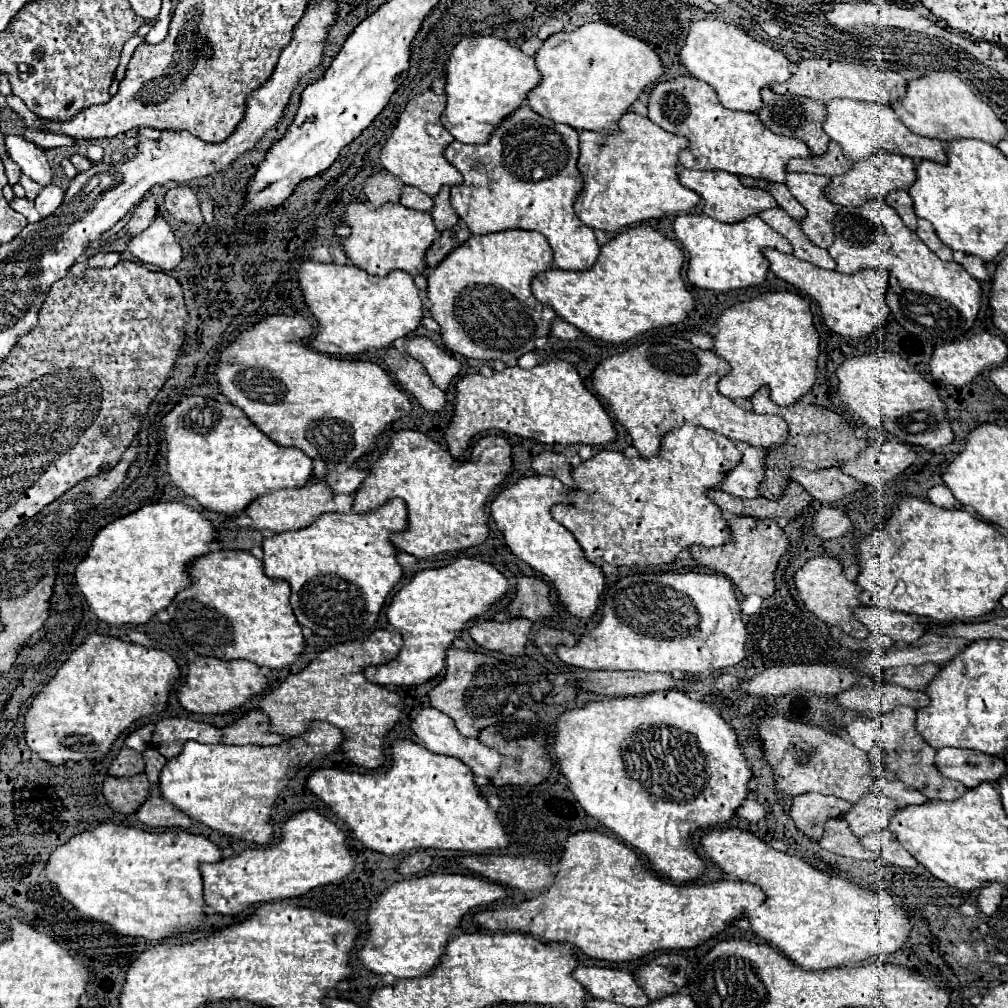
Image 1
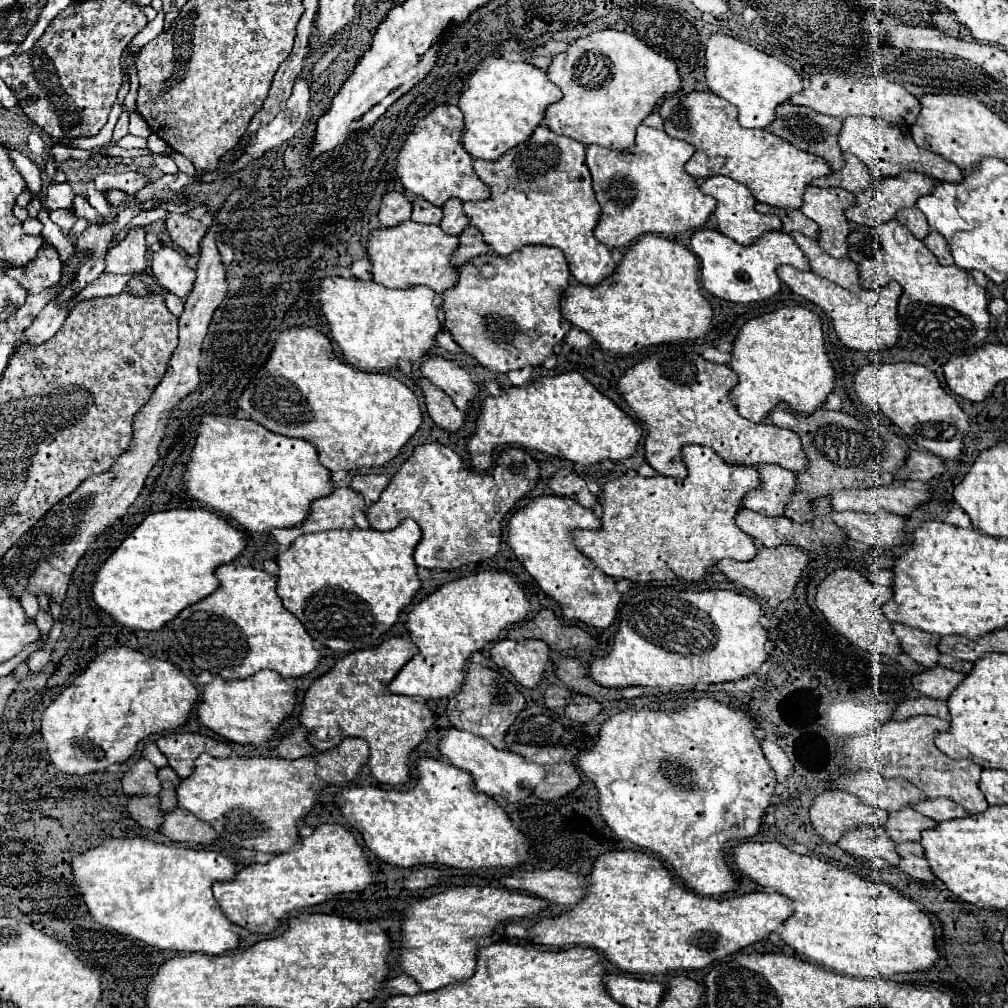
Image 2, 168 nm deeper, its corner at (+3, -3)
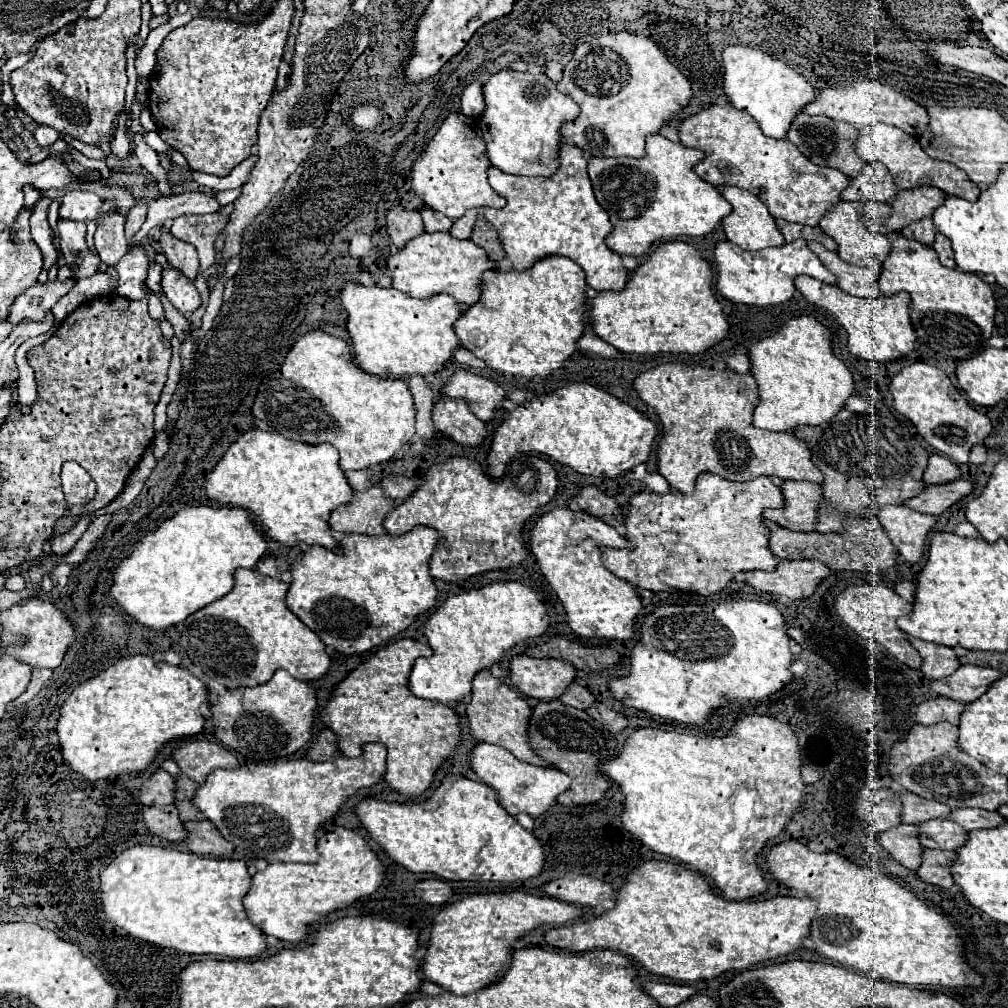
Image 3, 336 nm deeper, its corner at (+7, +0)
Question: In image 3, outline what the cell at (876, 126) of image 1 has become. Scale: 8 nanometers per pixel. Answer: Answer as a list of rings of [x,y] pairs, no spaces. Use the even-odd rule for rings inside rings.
[[[871,124],[871,126],[863,126],[859,128],[859,136],[855,140],[855,152],[861,156],[861,160],[865,162],[881,162],[889,168],[895,184],[903,190],[903,188],[913,188],[913,186],[937,186],[947,194],[959,196],[959,198],[967,198],[967,200],[977,200],[979,196],[979,186],[973,184],[967,174],[963,170],[959,170],[955,164],[943,162],[943,160],[935,160],[929,158],[923,148],[919,146],[915,136],[909,136],[907,132],[893,128],[889,124]]]

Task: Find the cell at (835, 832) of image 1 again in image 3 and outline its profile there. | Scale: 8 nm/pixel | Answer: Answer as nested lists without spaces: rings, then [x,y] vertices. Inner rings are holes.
[[[899,824],[881,832],[879,838],[881,846],[905,868],[915,870],[921,864],[921,844],[917,840],[917,828],[909,824]]]

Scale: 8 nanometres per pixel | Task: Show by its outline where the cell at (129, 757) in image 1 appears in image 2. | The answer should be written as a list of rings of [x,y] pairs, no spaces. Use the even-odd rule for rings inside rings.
[[[139,759],[135,767],[123,777],[121,783],[127,795],[159,795],[161,793],[157,767],[147,759]]]

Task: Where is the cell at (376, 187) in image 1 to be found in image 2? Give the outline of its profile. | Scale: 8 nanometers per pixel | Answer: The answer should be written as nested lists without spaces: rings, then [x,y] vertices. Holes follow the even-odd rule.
[[[387,193],[381,201],[381,209],[379,209],[379,223],[383,227],[395,227],[403,221],[407,221],[411,217],[411,205],[409,199],[403,193]]]

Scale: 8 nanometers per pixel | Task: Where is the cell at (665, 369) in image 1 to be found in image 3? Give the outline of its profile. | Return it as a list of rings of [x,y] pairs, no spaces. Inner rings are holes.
[[[667,362],[637,376],[633,388],[659,416],[663,436],[657,442],[657,468],[675,490],[691,492],[695,478],[703,470],[741,482],[761,474],[817,484],[823,480],[823,474],[811,462],[805,442],[789,432],[771,432],[753,426],[751,416],[759,396],[751,374]]]

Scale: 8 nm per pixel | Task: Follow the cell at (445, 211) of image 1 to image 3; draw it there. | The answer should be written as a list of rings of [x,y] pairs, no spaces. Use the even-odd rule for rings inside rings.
[[[477,208],[467,210],[461,218],[453,220],[453,226],[451,226],[449,232],[451,232],[455,238],[469,238],[471,228],[473,228],[473,222],[477,220],[477,216],[479,216],[479,210],[477,210]]]

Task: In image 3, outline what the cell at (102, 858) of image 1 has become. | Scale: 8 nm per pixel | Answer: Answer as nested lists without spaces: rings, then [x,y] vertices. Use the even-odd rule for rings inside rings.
[[[137,844],[123,850],[99,872],[103,914],[109,918],[111,924],[149,944],[173,948],[185,954],[215,954],[221,958],[253,958],[263,954],[267,948],[263,932],[249,922],[241,902],[249,886],[251,876],[243,860],[209,858],[149,844]]]

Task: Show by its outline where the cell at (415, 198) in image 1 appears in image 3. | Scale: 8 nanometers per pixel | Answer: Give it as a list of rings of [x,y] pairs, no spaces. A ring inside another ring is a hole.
[[[423,206],[421,208],[421,218],[423,218],[423,224],[425,224],[425,230],[427,232],[445,232],[451,228],[451,218],[447,218],[445,214],[429,208],[429,206]]]

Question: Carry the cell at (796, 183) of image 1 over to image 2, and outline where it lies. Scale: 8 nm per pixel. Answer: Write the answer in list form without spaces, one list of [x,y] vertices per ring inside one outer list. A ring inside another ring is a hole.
[[[809,187],[805,191],[805,203],[801,211],[821,227],[819,245],[833,257],[845,259],[849,245],[847,237],[853,231],[845,211],[855,203],[855,195],[845,189],[819,189]]]

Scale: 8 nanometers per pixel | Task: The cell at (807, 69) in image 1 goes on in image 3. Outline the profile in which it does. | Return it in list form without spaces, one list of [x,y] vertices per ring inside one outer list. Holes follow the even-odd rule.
[[[857,80],[851,86],[825,86],[815,94],[815,100],[809,102],[803,108],[807,114],[817,114],[817,116],[829,116],[833,120],[843,120],[847,124],[853,124],[857,128],[873,122],[885,122],[901,128],[903,132],[911,136],[921,136],[925,130],[929,116],[923,106],[919,106],[915,100],[903,96],[901,92],[879,84],[875,80]]]

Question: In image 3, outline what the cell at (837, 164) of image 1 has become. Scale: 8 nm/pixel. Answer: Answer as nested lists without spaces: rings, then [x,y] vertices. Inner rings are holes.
[[[871,162],[861,168],[861,172],[851,178],[849,186],[841,192],[843,200],[859,200],[859,202],[889,202],[897,194],[897,186],[889,176],[889,170]]]

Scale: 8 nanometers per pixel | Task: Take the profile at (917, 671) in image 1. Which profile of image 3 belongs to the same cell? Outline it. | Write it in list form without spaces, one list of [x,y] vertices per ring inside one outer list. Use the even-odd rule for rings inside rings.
[[[963,664],[951,676],[943,680],[931,680],[929,686],[939,696],[959,702],[969,702],[969,700],[977,700],[977,696],[981,696],[989,688],[989,684],[999,676],[1001,672],[993,668]]]

